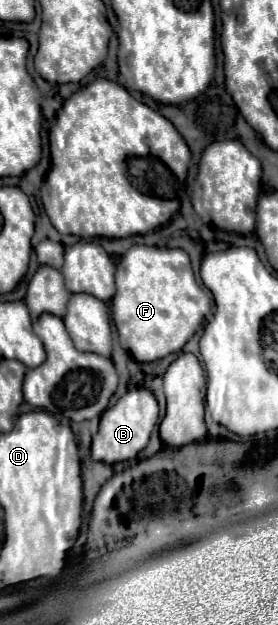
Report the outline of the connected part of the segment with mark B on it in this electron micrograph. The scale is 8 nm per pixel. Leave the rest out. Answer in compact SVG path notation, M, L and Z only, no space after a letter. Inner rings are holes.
M130 389L126 395L122 395L112 407L108 407L102 413L100 419L100 431L92 439L92 459L102 463L118 463L118 461L130 461L148 445L150 433L154 425L158 423L158 401L156 397L146 389Z

